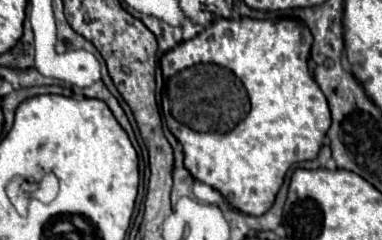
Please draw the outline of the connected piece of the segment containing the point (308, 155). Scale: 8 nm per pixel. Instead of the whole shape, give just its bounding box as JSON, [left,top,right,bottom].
[160,19,330,215]

